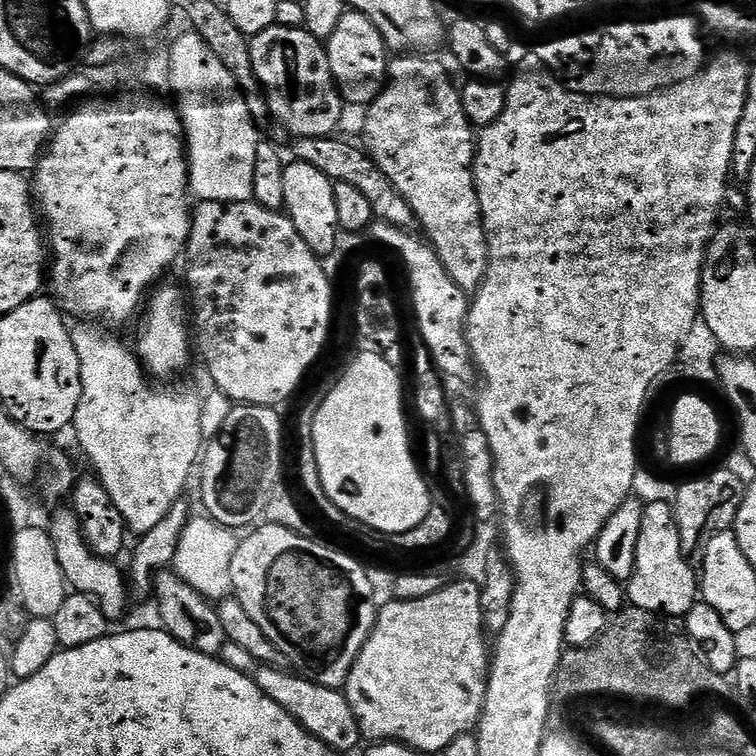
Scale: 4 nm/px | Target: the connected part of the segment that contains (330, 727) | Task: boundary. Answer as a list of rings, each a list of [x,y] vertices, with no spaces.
[[[260,666],[255,669],[254,679],[265,696],[278,702],[278,706],[291,714],[311,736],[321,740],[328,748],[333,748],[336,753],[352,752],[362,744],[358,718],[354,718],[354,710],[350,710],[350,702],[343,691],[327,688],[300,674],[292,675],[291,671],[280,672],[277,668]]]

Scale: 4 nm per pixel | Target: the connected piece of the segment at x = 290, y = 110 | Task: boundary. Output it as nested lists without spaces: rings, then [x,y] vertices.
[[[273,26],[251,37],[250,62],[264,96],[268,99],[268,115],[277,120],[292,138],[322,138],[337,131],[346,105],[336,89],[330,70],[327,47],[304,27]]]

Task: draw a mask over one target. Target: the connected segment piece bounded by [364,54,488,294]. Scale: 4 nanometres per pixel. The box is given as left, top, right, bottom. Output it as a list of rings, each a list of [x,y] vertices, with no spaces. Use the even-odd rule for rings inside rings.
[[[400,54],[388,65],[388,79],[381,90],[380,95],[367,105],[364,116],[364,136],[368,139],[366,151],[372,157],[372,161],[380,167],[382,174],[395,186],[398,194],[406,200],[410,210],[416,215],[416,223],[420,228],[424,227],[423,235],[426,237],[433,250],[438,254],[442,266],[446,266],[446,274],[458,282],[458,286],[469,294],[475,294],[480,288],[480,283],[484,281],[484,275],[488,269],[488,239],[484,233],[484,219],[480,213],[480,203],[476,193],[476,178],[474,175],[474,161],[476,159],[477,137],[474,135],[474,125],[466,118],[466,110],[462,110],[462,98],[458,84],[452,81],[450,73],[444,69],[444,64],[440,60],[431,60],[433,57],[428,54]]]

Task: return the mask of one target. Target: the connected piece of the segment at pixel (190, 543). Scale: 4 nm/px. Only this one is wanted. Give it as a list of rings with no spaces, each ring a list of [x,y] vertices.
[[[193,515],[180,529],[180,540],[176,544],[174,571],[198,594],[204,596],[205,600],[219,602],[232,592],[230,562],[236,553],[238,536],[233,529],[224,528],[207,515],[199,515]]]

